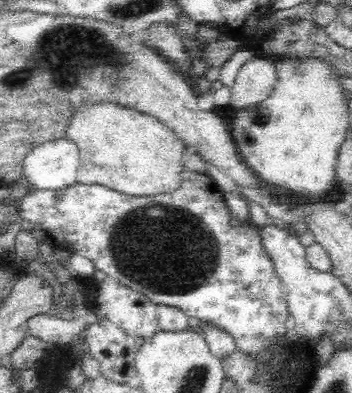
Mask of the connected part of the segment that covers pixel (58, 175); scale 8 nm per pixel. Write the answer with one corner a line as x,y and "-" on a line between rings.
65,138
55,142
45,142
42,146
31,150
23,160
21,173
29,180
31,189
36,190
62,190
77,184
79,150
73,142

